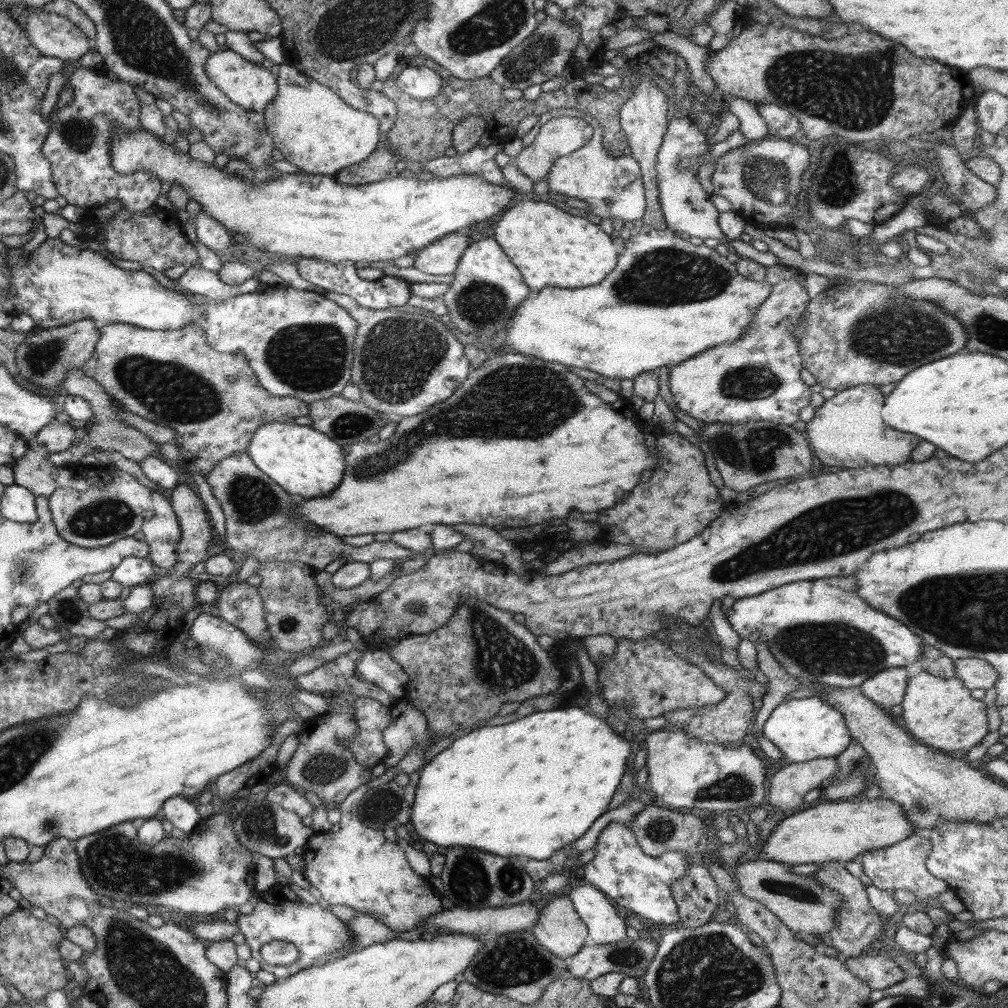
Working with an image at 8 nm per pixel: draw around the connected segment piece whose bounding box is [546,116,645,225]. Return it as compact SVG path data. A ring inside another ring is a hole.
M588 116L586 118L593 128L593 135L582 148L566 156L561 156L554 161L546 178L549 192L558 192L558 194L564 194L564 196L570 198L584 200L584 202L589 204L589 208L586 209L586 212L592 212L593 214L599 215L601 219L610 218L610 220L614 220L615 218L621 218L625 220L628 225L633 220L642 219L645 213L645 190L641 179L640 165L630 155L614 157L610 155L610 151L604 150L603 128L594 117Z

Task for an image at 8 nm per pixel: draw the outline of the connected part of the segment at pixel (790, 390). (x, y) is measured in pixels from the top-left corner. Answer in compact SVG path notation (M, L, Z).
M794 277L782 279L772 285L772 293L760 304L756 315L752 317L750 327L732 344L720 344L692 357L692 359L670 366L670 392L680 410L703 421L706 424L716 422L746 424L751 421L767 421L780 425L793 425L800 420L798 415L805 406L809 405L812 391L800 377L803 368L798 352L799 344L793 337L794 325L802 316L810 298L806 290Z

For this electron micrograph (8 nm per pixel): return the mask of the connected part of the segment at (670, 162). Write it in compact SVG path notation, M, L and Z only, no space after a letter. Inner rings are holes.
M688 116L673 117L669 120L666 134L657 152L656 161L659 201L667 229L673 232L686 232L686 234L696 236L696 238L701 238L702 240L716 238L720 243L730 242L730 246L744 258L749 258L767 267L776 264L780 265L781 262L774 253L770 251L760 252L751 244L742 241L741 238L730 240L720 228L718 209L712 204L710 195L706 193L706 190L702 189L699 183L698 172L679 167L679 162L683 158L701 156L709 150L709 137L710 135L702 132Z

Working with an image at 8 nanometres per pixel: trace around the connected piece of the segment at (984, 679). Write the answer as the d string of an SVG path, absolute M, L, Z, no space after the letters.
M981 658L955 659L956 677L961 678L964 686L971 691L982 689L984 691L995 686L999 674L993 666Z

